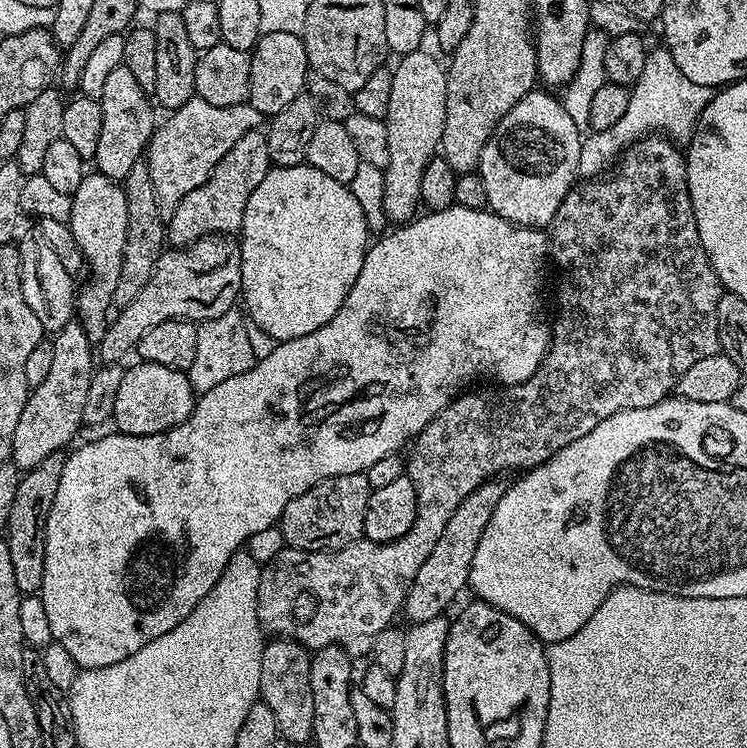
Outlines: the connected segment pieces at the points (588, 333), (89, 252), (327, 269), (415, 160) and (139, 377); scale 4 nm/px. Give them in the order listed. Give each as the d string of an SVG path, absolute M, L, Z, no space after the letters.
M649 134L643 138L637 138L634 143L624 149L619 159L615 161L614 167L611 169L611 171L613 170L612 173L609 171L607 174L585 179L568 191L562 206L558 206L558 214L554 214L550 225L550 260L551 263L556 263L556 268L560 271L560 313L557 314L556 321L554 319L551 321L548 353L544 355L540 369L533 377L521 384L496 386L492 388L494 389L493 392L468 390L457 395L456 399L450 401L416 435L416 439L411 441L412 453L407 453L406 456L406 474L414 482L418 506L416 507L414 526L410 526L410 530L406 530L406 534L402 534L402 538L385 544L361 538L355 540L350 546L339 548L337 552L307 552L285 546L273 560L269 560L267 564L263 565L258 582L258 622L265 633L276 638L296 640L309 650L337 644L339 648L346 649L349 656L353 658L367 657L374 646L374 638L378 638L378 634L382 634L382 630L389 628L395 621L392 619L395 618L396 612L398 616L398 613L403 609L408 588L414 582L418 570L422 570L422 562L426 562L426 558L430 558L430 553L433 552L438 537L442 535L446 522L450 522L450 514L454 514L454 510L458 510L458 506L462 506L462 502L466 498L470 498L470 494L474 494L474 490L478 490L478 486L482 486L487 480L503 477L503 472L520 474L529 468L538 467L539 464L548 463L551 456L558 454L566 446L570 446L570 442L578 442L578 438L582 438L582 434L590 434L590 430L594 430L594 426L598 426L598 422L602 422L622 410L638 410L669 399L673 395L678 378L682 374L686 374L686 370L690 370L690 366L694 366L694 362L699 362L701 358L710 358L715 352L720 351L718 302L720 301L722 285L719 278L716 277L715 270L710 266L706 250L698 238L698 226L694 218L694 210L690 202L690 190L688 189L686 156L681 149L679 152L675 147L679 148L671 139L660 134Z
M92 170L82 178L82 182L78 182L78 190L71 198L72 209L67 223L74 234L74 242L78 242L82 250L87 271L92 271L92 277L81 288L79 285L74 312L88 337L99 342L108 329L114 308L114 286L118 286L122 274L122 250L126 246L126 194L117 181Z
M308 163L285 168L271 167L266 178L258 182L250 202L246 202L244 225L238 233L242 258L242 304L248 307L246 316L253 324L278 342L302 338L330 322L346 302L354 282L364 265L364 255L370 247L370 231L358 199L349 185L334 182L314 170Z
M419 48L405 53L393 67L392 92L384 119L390 157L383 169L383 210L387 219L396 224L409 221L417 213L422 171L435 157L445 129L447 71L424 51Z
M136 362L133 368L128 366L124 369L111 423L116 424L117 433L125 436L149 436L168 432L186 422L197 399L197 393L193 391L191 382L181 369Z

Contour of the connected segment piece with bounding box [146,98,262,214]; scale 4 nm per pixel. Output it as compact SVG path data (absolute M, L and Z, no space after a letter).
M193 98L169 116L172 117L153 131L146 149L150 182L154 184L160 210L165 214L172 213L190 190L198 190L198 186L206 182L222 154L226 154L242 134L255 132L262 124L260 112L247 102L238 106L210 106L210 102Z

